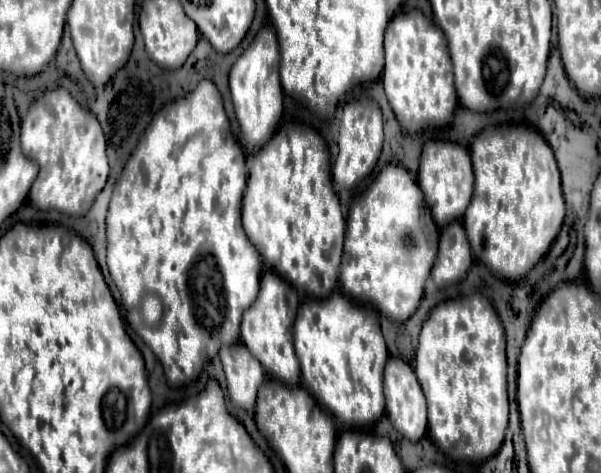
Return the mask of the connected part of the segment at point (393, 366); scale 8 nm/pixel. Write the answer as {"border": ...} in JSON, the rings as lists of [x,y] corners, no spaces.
{"border":[[[391,356],[385,366],[385,378],[383,378],[383,388],[385,388],[385,398],[387,398],[387,416],[393,422],[393,426],[409,440],[419,440],[425,430],[427,430],[427,402],[423,396],[423,390],[417,382],[417,376],[409,362],[403,358]]]}

